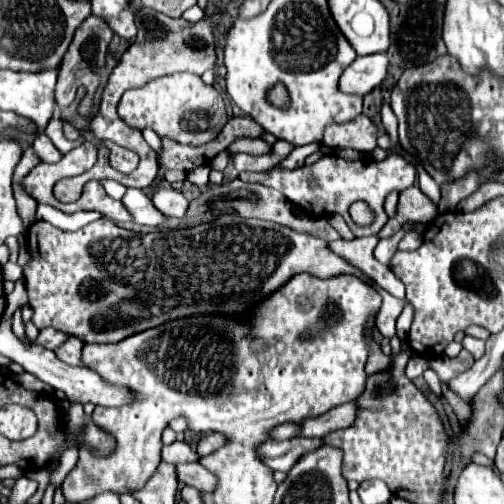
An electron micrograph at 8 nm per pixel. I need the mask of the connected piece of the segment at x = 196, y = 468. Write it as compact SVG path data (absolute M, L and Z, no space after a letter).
M181 463L177 465L177 475L183 485L191 485L203 493L211 493L217 487L217 477L201 463Z

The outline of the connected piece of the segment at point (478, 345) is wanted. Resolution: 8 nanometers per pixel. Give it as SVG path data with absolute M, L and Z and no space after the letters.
M465 335L465 339L463 339L463 349L467 349L473 357L481 357L483 351L485 351L485 341Z

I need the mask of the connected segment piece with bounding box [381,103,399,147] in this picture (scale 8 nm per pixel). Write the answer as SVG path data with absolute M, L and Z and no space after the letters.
M385 103L381 107L381 123L383 123L383 127L385 127L385 131L387 131L389 139L391 139L391 145L393 147L399 145L399 141L397 141L397 117L395 117L393 109L389 107L389 103Z

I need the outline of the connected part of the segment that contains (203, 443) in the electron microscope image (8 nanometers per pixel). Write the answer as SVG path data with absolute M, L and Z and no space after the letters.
M219 433L205 435L205 437L201 437L199 443L197 443L197 453L199 453L199 457L205 457L205 455L213 453L215 449L219 449L223 443L225 443L225 437L219 435Z

